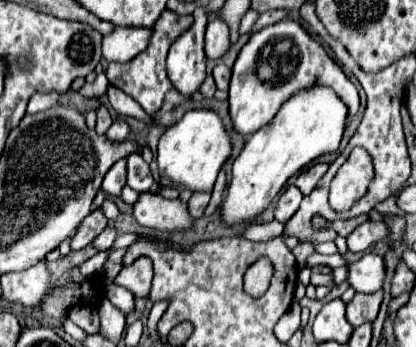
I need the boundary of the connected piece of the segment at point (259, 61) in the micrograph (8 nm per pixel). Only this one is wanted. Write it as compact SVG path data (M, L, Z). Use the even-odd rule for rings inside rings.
M281 20L277 24L265 26L255 32L249 42L241 48L231 76L229 86L229 116L233 128L241 136L249 136L269 124L273 116L279 112L283 102L287 102L293 94L313 88L313 86L329 86L335 94L345 100L349 110L349 120L359 110L359 92L341 66L325 52L325 48L315 42L297 22Z

